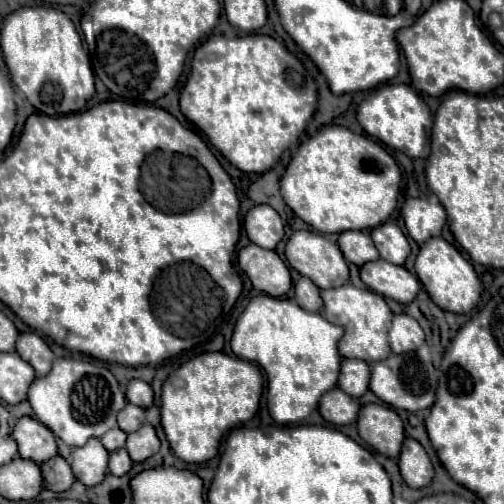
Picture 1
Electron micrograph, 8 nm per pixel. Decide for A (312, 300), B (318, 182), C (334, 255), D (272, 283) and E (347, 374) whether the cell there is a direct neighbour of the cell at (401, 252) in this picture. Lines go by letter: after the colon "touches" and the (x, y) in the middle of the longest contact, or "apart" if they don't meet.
A: apart
B: touches (378, 224)
C: apart
D: apart
E: apart

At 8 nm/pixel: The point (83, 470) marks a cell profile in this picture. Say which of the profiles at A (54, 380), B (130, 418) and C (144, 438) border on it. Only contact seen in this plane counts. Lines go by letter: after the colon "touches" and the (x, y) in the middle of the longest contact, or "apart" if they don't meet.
A: touches (86, 442)
B: apart
C: apart

